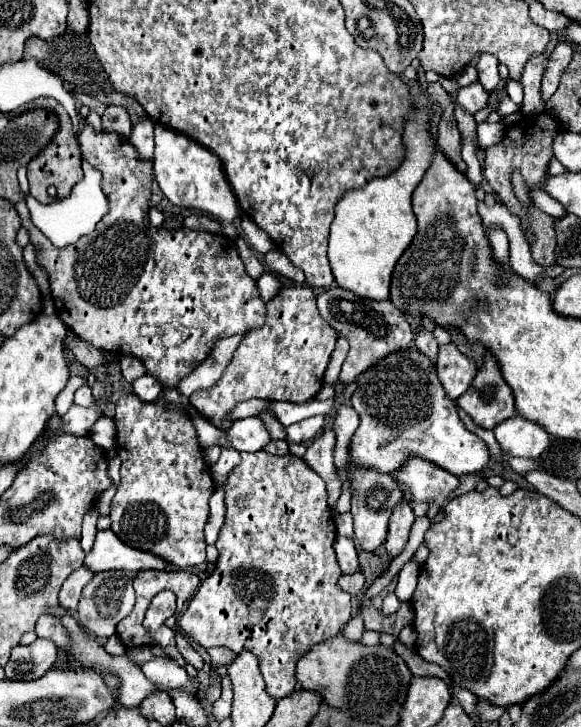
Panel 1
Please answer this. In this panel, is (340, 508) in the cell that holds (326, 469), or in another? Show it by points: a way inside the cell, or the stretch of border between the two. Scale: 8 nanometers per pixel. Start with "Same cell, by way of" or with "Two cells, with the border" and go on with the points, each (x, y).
Two cells, with the border (334, 511), (335, 504), (337, 503), (337, 500), (339, 499), (339, 496), (342, 492), (342, 480), (339, 478), (338, 471)

